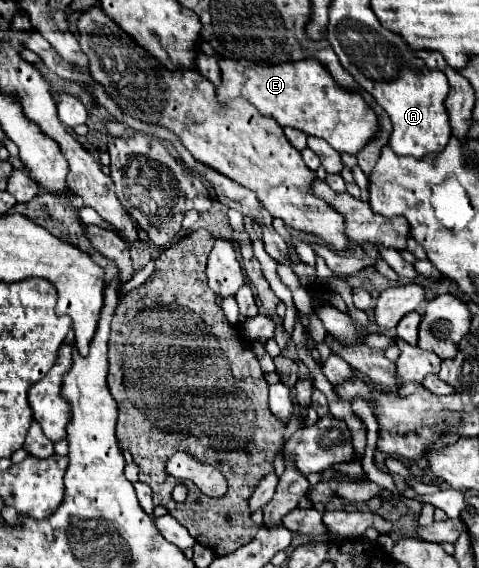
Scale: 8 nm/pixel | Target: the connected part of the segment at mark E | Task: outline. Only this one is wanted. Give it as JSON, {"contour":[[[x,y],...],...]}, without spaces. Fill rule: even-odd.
{"contour":[[[314,57],[300,59],[298,63],[280,65],[254,65],[244,67],[232,59],[220,59],[222,83],[216,89],[222,103],[242,97],[250,101],[260,113],[272,115],[282,127],[300,129],[306,135],[324,139],[338,153],[358,155],[366,143],[380,133],[380,123],[372,107],[362,95],[340,87],[330,71]]]}

